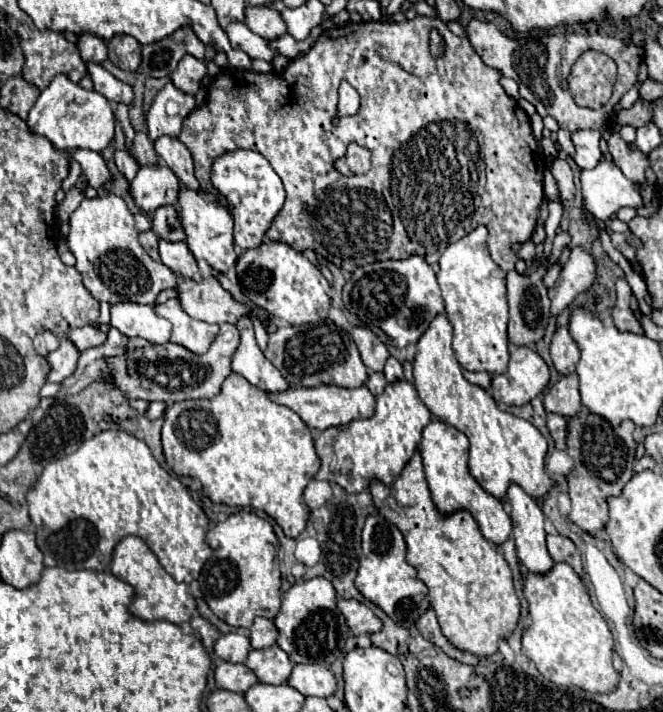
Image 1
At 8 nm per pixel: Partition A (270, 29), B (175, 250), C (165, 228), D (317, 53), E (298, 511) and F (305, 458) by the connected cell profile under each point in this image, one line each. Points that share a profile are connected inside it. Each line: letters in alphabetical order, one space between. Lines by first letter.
A
B
C
D
E F

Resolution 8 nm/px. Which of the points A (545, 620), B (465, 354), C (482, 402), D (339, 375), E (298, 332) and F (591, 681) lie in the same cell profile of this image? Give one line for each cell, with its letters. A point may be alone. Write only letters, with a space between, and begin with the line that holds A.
A F
B
C
D E

